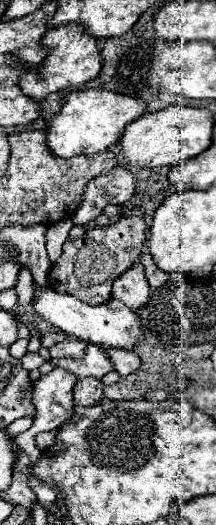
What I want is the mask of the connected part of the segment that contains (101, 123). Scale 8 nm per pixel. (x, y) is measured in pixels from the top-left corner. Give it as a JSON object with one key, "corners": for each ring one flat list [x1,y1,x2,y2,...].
{"corners":[[105,89,73,91,67,95,61,111,49,121,49,149,55,157,75,157,75,155,93,155,107,151,119,141,125,127,139,119,147,111,145,101,139,97,129,97]]}

